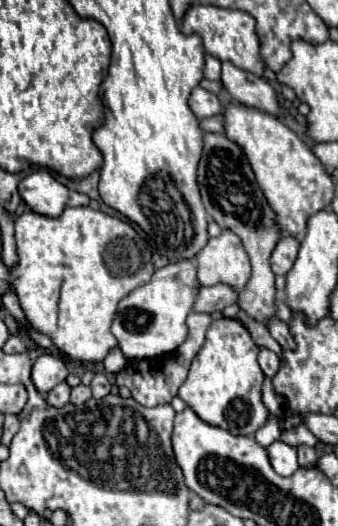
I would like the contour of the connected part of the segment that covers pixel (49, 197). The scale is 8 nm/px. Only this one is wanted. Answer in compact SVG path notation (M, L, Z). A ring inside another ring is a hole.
M33 171L19 183L19 195L31 211L45 217L59 217L65 207L87 205L90 198L79 191L67 189L47 171Z

